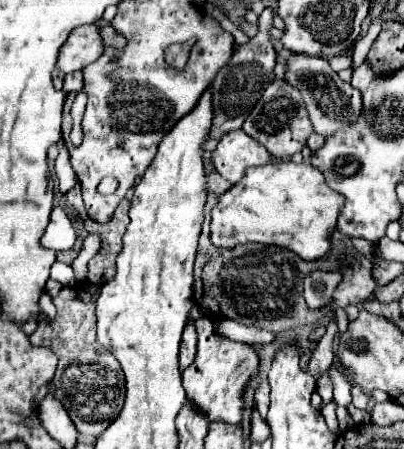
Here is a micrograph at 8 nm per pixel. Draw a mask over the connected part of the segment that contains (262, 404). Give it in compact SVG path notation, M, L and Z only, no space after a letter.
M263 381L257 391L255 391L255 401L257 401L257 411L265 417L270 405L270 386L268 381Z

